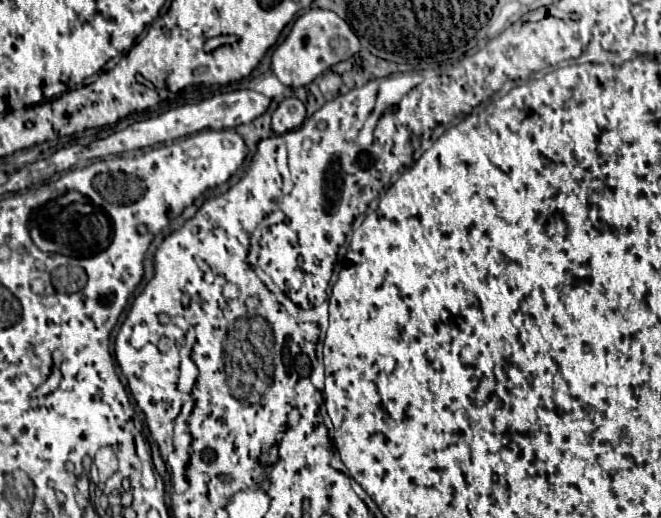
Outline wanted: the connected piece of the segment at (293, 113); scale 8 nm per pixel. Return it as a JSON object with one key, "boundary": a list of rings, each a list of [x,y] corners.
{"boundary":[[[287,97],[283,99],[277,109],[273,111],[273,121],[271,127],[275,133],[285,133],[291,129],[297,129],[305,119],[305,105],[301,99]]]}

